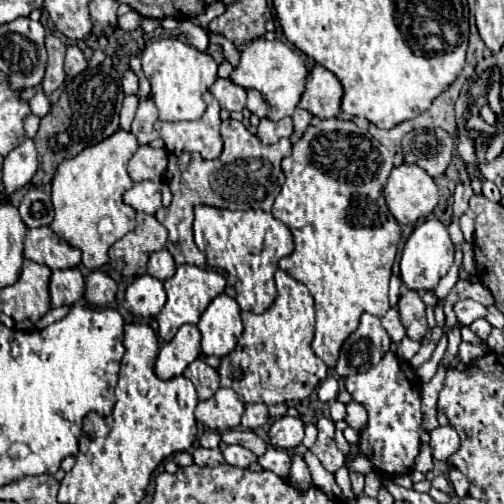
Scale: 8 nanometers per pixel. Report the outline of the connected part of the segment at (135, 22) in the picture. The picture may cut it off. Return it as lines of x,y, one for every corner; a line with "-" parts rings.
129,10
127,14
123,14
123,16
117,18
117,26
119,26
121,30
127,30
127,32
137,30
137,28
141,26
141,22
143,22
143,16
137,14
135,10

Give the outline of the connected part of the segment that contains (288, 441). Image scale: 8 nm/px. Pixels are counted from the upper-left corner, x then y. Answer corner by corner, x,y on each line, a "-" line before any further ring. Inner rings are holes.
281,416
269,428
269,444
281,450
295,450
303,440
303,422
301,418

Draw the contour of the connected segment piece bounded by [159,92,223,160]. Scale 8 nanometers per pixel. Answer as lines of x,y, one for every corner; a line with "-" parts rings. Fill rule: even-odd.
205,92
205,114
195,122
161,122
159,136
169,152
199,152
205,160
215,160
223,150
223,140
219,134
219,102

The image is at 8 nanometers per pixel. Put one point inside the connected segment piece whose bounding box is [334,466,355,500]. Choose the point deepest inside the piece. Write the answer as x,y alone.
342,477

